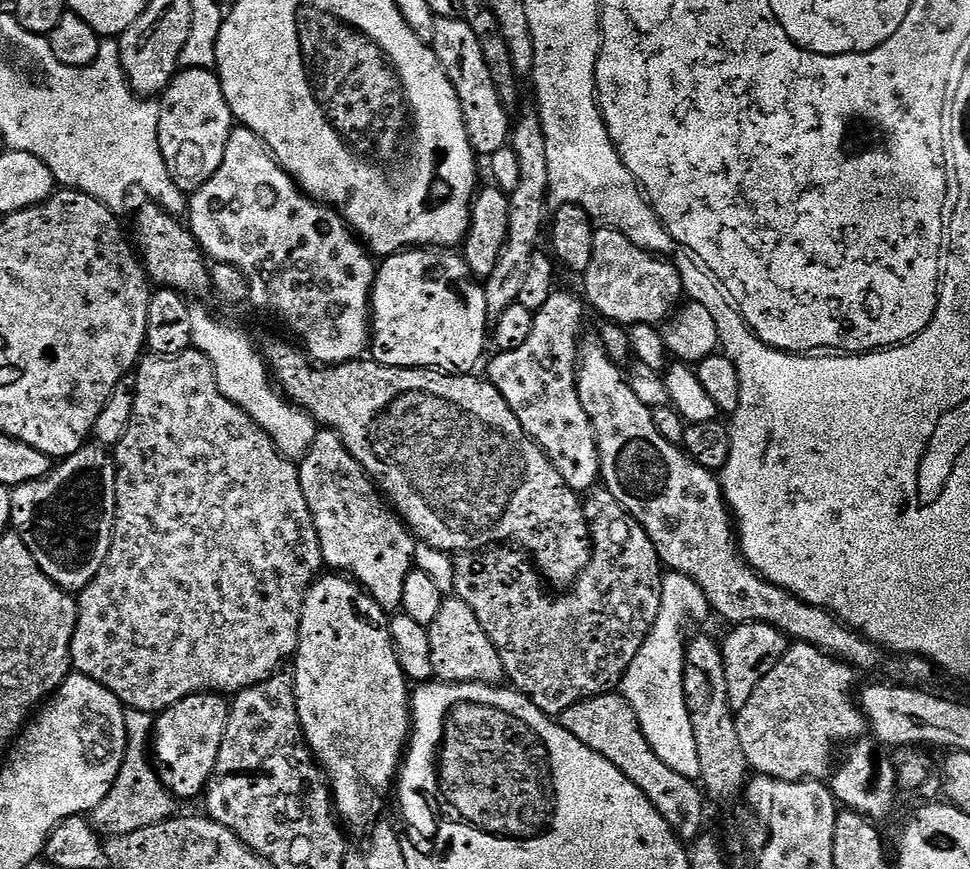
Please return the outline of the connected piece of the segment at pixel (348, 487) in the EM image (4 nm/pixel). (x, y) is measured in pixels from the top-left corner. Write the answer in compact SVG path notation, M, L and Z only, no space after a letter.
M317 431L310 450L298 467L302 494L306 494L318 530L325 565L351 577L385 613L399 613L406 578L414 570L416 558L417 541L408 531L408 525L396 515L350 450L346 450L337 432Z

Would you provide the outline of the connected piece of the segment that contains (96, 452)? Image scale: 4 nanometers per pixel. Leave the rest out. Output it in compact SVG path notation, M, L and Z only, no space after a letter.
M95 442L65 456L48 475L12 489L11 531L26 542L41 570L66 592L79 594L98 578L115 529L116 457Z

